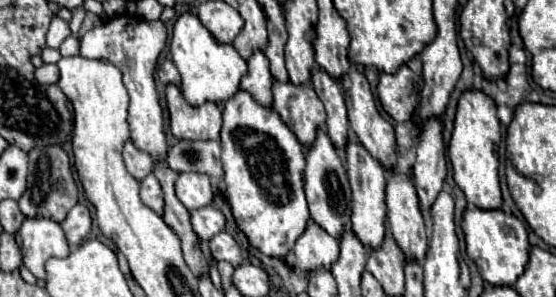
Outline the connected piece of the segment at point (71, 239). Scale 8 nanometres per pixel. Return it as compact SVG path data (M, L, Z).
M83 204L73 206L67 214L67 218L61 222L61 228L67 236L69 246L77 248L85 240L85 236L91 232L91 216L89 216L87 206L83 206Z

